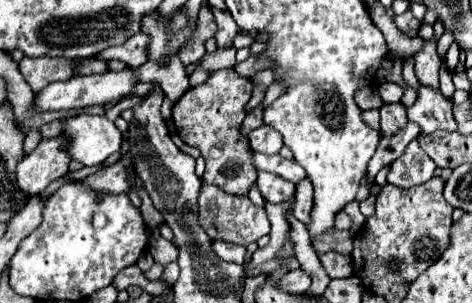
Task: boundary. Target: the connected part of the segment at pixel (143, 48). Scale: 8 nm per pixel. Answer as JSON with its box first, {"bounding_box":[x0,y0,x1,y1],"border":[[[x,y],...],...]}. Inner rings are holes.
{"bounding_box":[99,32,149,68],"border":[[[139,32],[139,36],[133,36],[131,40],[127,40],[127,44],[123,46],[115,46],[115,48],[109,48],[107,52],[101,52],[99,58],[103,60],[109,60],[109,58],[115,58],[115,60],[121,60],[125,62],[127,66],[131,68],[139,68],[141,64],[147,62],[147,44],[149,44],[149,36],[145,36],[143,32]]]}

